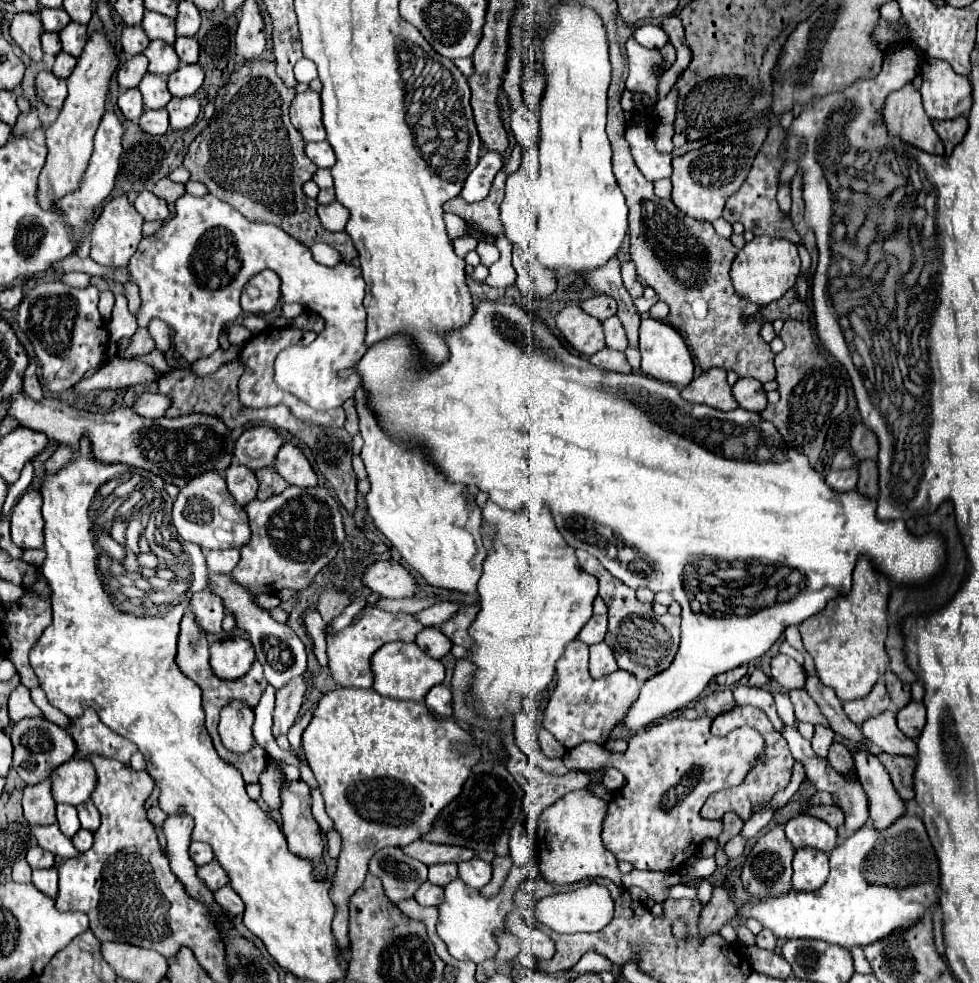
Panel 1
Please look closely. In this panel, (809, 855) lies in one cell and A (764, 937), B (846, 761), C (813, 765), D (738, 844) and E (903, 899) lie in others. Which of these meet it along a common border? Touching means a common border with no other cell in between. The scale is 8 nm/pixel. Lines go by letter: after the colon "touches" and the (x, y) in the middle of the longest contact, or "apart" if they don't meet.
A: apart
B: apart
C: apart
D: apart
E: touches (820, 886)

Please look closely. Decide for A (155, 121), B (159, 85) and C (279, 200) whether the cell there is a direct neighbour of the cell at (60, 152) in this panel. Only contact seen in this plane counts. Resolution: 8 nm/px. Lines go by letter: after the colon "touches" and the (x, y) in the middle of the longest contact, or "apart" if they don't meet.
A: apart
B: apart
C: apart

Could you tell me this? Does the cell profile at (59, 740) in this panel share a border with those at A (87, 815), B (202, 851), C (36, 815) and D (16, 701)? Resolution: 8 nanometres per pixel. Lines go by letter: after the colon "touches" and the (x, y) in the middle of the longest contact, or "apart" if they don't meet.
A: apart
B: apart
C: touches (38, 782)
D: touches (28, 717)

